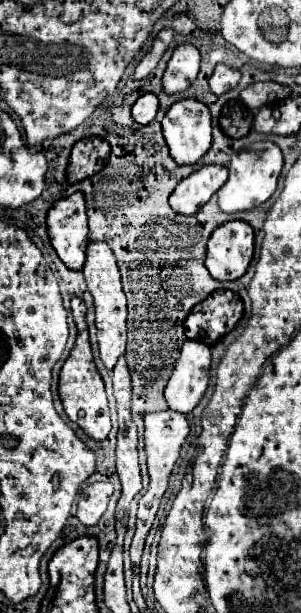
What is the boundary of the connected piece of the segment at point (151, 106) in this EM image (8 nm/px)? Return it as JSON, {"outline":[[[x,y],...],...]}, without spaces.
{"outline":[[[143,94],[135,104],[133,104],[133,120],[137,124],[149,124],[159,110],[159,100],[155,94]]]}

